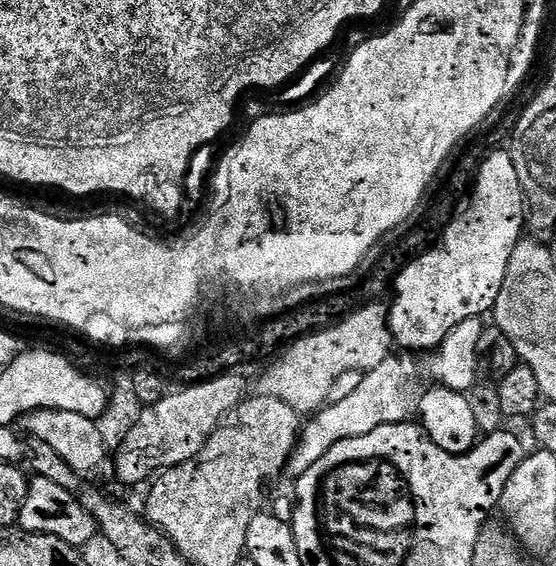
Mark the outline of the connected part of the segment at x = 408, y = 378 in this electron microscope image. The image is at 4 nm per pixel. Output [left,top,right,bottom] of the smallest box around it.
[287,353,418,477]

